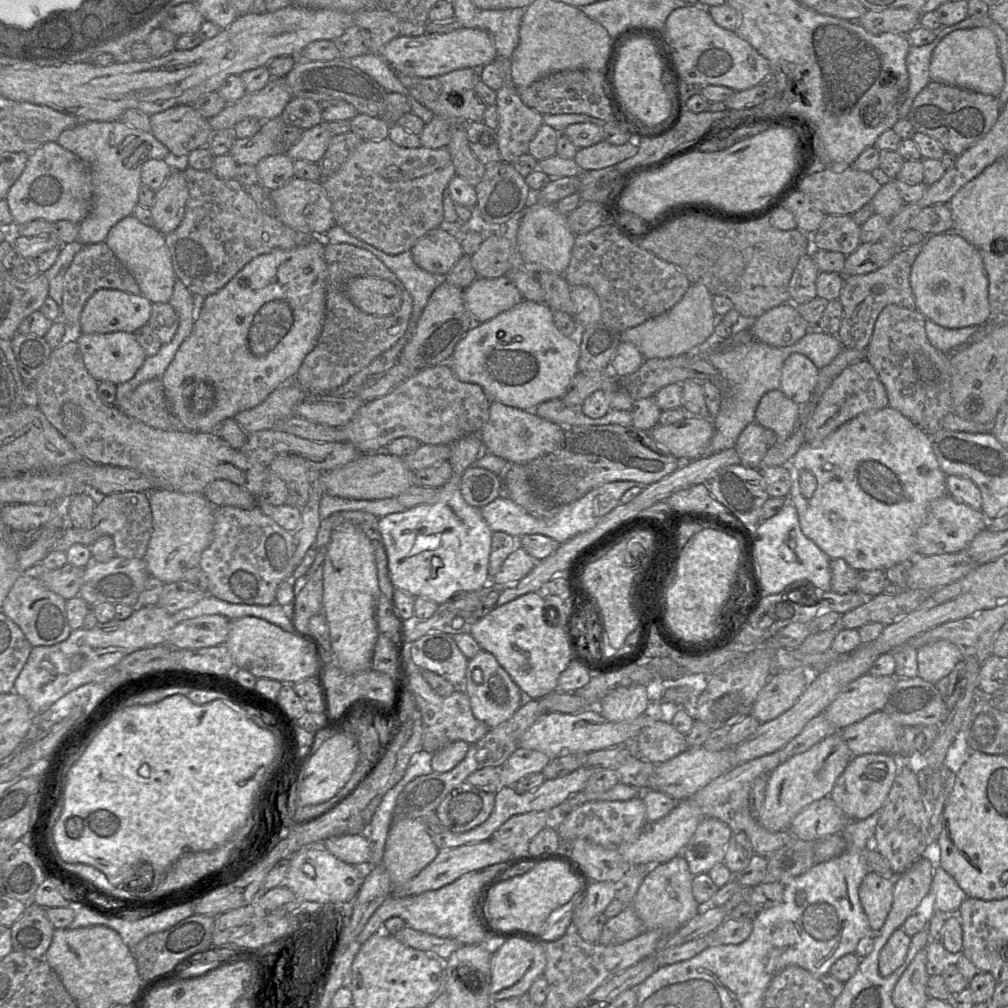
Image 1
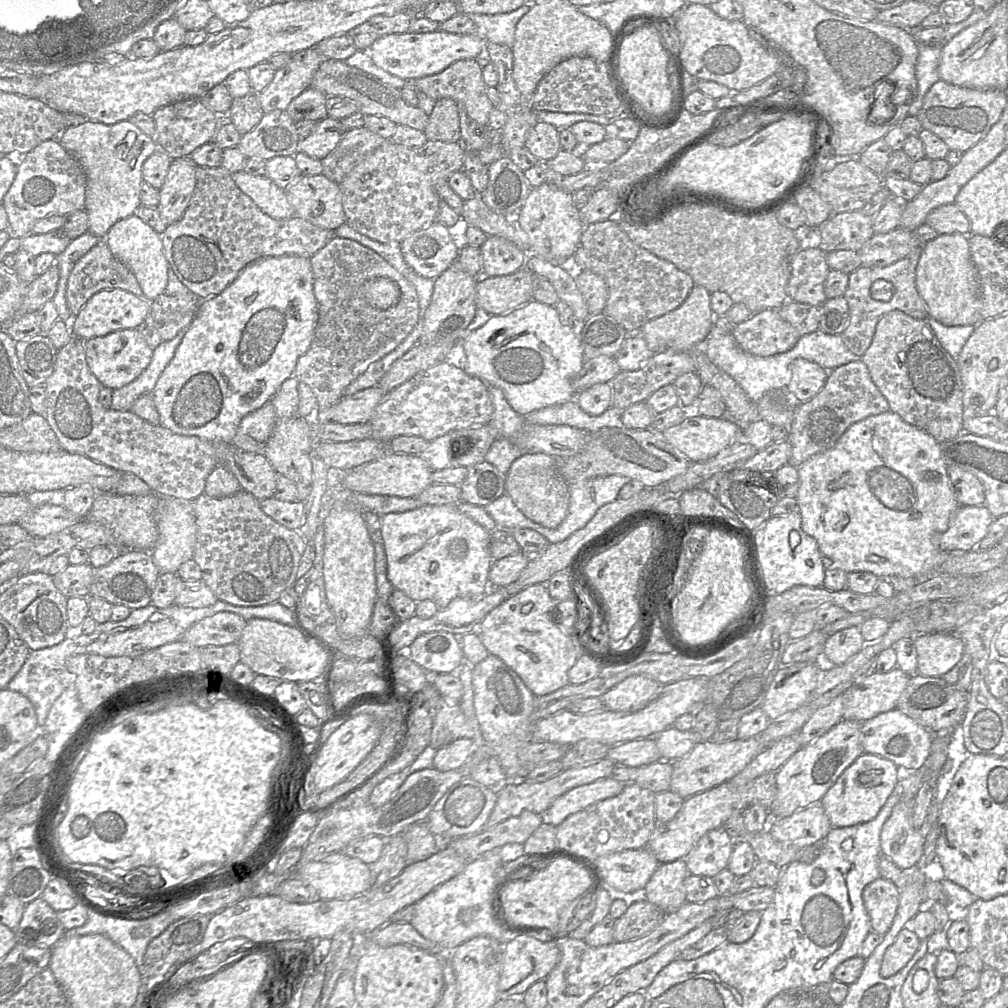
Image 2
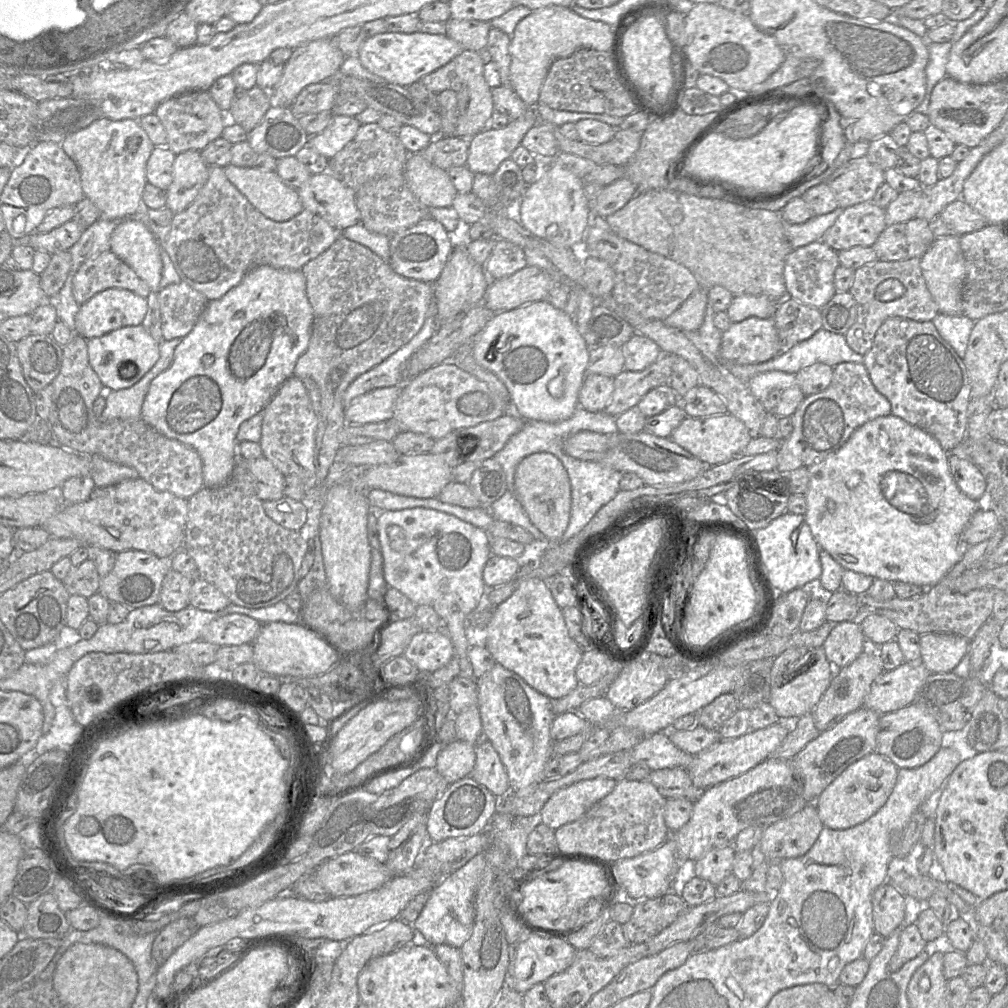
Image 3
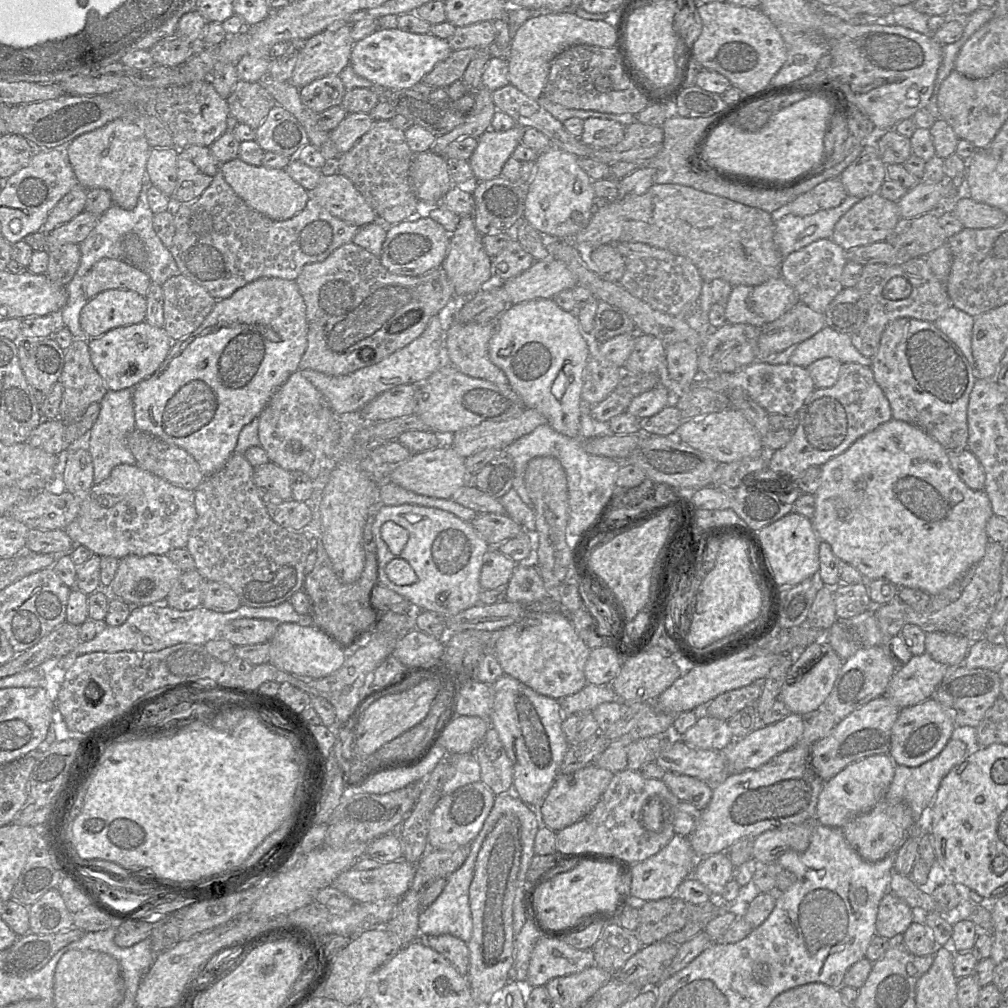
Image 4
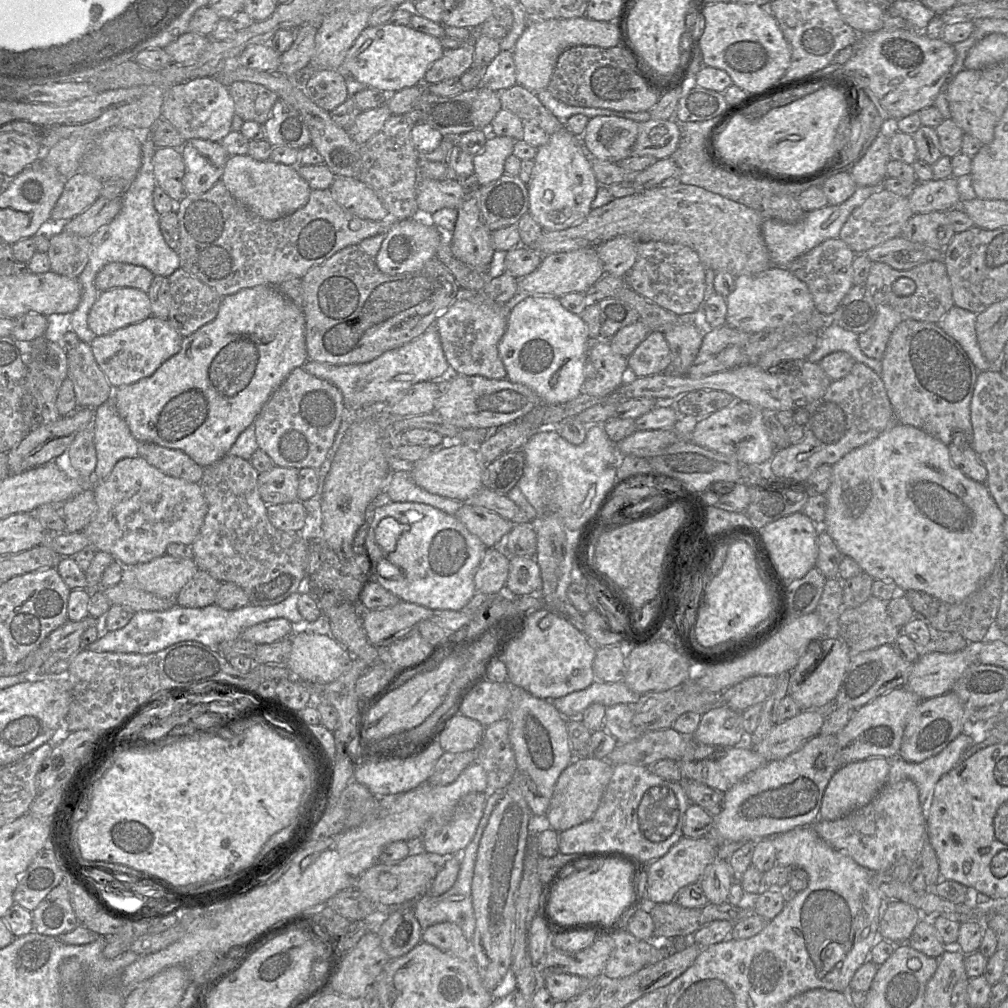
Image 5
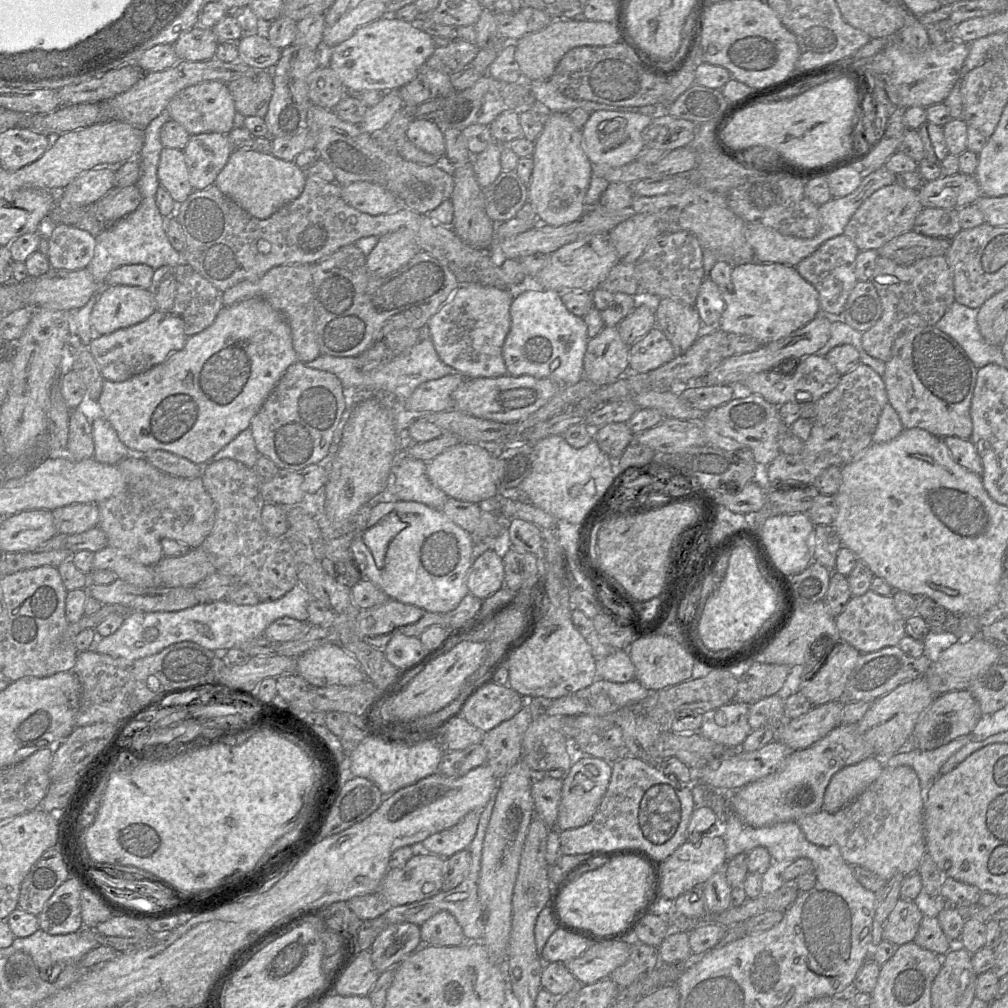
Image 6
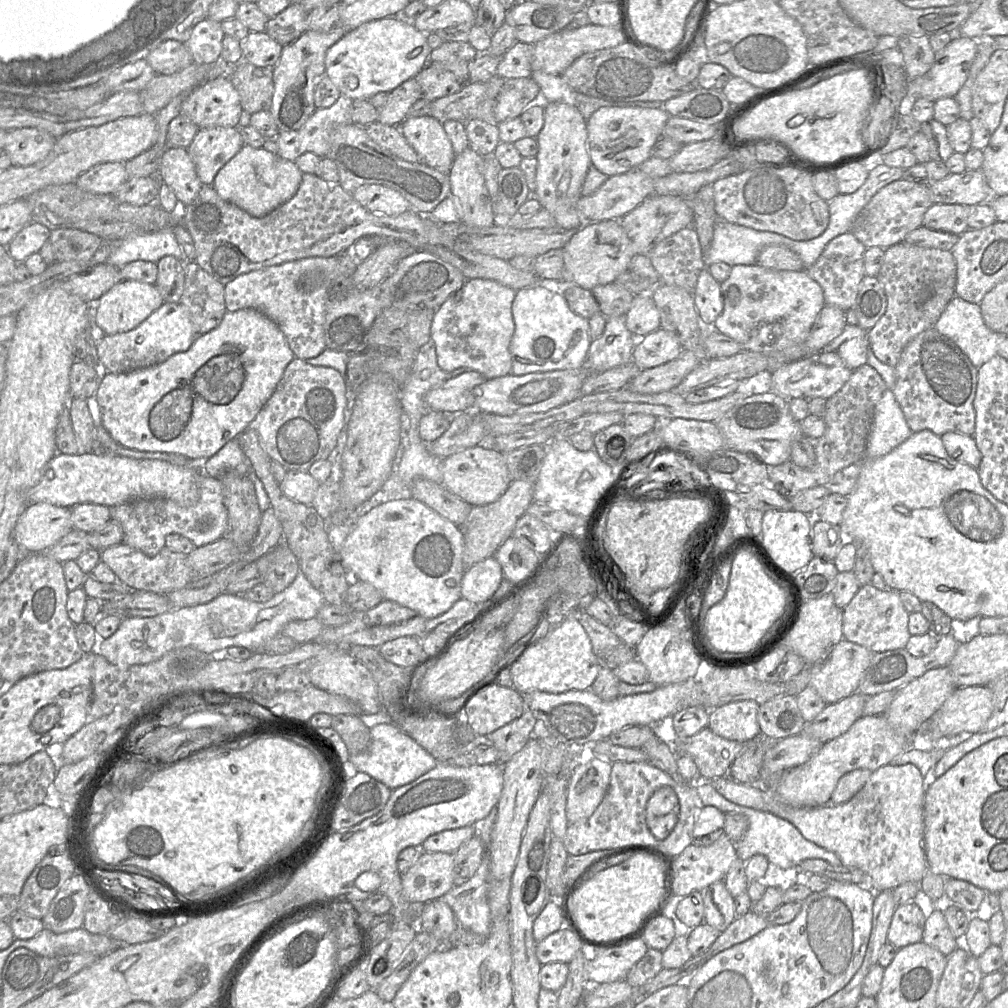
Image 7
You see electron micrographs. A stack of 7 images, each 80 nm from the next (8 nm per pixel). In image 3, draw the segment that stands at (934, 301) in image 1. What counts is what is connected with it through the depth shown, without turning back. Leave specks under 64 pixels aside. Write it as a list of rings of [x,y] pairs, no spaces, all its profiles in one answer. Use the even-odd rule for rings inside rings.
[[[946,235],[936,238],[922,255],[920,265],[927,288],[938,306],[939,313],[963,315],[962,289],[966,278],[966,265],[960,246],[961,235]]]

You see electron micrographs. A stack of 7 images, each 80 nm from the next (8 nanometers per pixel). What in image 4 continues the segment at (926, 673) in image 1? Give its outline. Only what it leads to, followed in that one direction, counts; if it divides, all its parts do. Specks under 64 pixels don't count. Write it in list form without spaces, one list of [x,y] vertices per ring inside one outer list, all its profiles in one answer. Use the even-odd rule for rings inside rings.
[[[928,632],[925,652],[935,661],[955,668],[962,664],[971,642],[964,636],[946,632]]]

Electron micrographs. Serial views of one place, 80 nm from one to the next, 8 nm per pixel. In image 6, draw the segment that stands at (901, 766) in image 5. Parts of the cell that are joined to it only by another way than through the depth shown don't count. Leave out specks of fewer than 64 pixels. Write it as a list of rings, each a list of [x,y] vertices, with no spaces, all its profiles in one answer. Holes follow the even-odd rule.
[[[969,733],[933,750],[901,750],[884,760],[884,764],[889,768],[911,767],[919,778],[921,795],[925,805],[929,788],[940,775],[943,764],[971,741],[973,741],[973,736]]]

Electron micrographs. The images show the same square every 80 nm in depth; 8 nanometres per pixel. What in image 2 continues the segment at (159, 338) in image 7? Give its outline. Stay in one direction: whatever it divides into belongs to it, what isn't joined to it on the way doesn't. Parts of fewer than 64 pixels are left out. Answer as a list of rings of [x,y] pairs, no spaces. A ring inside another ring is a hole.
[[[137,329],[117,330],[85,341],[86,362],[90,371],[103,387],[110,389],[121,388],[135,380],[149,365],[153,351]]]

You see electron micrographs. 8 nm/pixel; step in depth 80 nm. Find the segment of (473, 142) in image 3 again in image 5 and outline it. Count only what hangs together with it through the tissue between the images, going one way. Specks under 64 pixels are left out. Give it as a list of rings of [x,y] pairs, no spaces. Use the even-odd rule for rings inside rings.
[[[488,136],[484,148],[473,156],[475,186],[487,185],[505,173],[505,160],[513,153],[515,142],[508,136]]]

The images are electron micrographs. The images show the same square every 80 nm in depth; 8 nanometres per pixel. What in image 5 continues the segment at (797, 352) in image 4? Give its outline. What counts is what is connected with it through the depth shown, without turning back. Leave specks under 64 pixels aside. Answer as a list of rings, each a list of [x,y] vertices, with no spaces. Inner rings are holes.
[[[827,322],[819,332],[816,347],[806,360],[819,363],[828,354],[843,351],[850,354],[856,362],[865,364],[881,376],[881,360],[870,358],[862,352],[858,335],[834,323]]]

